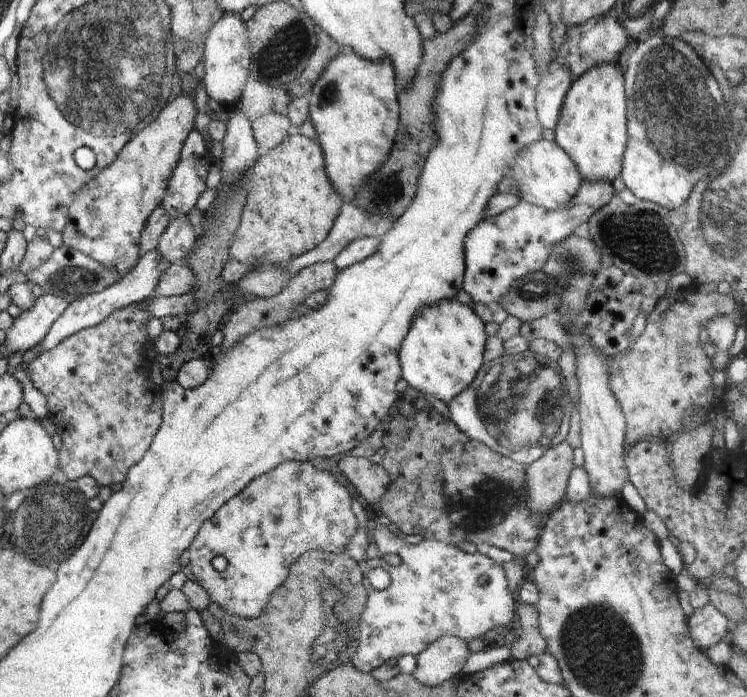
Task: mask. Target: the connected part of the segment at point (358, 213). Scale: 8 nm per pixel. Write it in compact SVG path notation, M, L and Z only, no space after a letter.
M344 202L328 237L309 252L293 257L285 265L286 272L290 276L294 276L299 274L300 270L306 266L311 266L318 262L333 261L352 240L361 237L380 239L390 230L395 220L387 215L382 217L368 215L352 203Z

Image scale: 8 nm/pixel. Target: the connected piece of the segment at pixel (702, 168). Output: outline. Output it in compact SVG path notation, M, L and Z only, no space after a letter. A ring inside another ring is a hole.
M652 36L645 42L638 41L625 67L628 141L619 176L636 198L672 211L688 200L696 184L705 177L719 175L727 167L727 139L731 132L725 112L726 98L704 60L680 38Z

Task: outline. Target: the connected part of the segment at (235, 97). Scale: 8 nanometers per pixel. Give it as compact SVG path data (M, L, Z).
M225 12L208 30L204 45L202 62L206 74L202 82L207 94L225 109L238 106L245 83L250 78L249 35L247 24L243 22L241 14Z

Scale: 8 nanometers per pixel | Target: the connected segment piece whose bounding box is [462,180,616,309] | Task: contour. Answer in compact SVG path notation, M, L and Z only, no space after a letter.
M584 180L581 188L571 204L564 209L546 211L537 205L521 201L497 216L484 218L466 236L465 264L466 271L462 289L474 303L492 309L500 303L518 279L541 271L554 246L560 244L580 224L587 222L594 212L607 206L616 191L610 181Z

